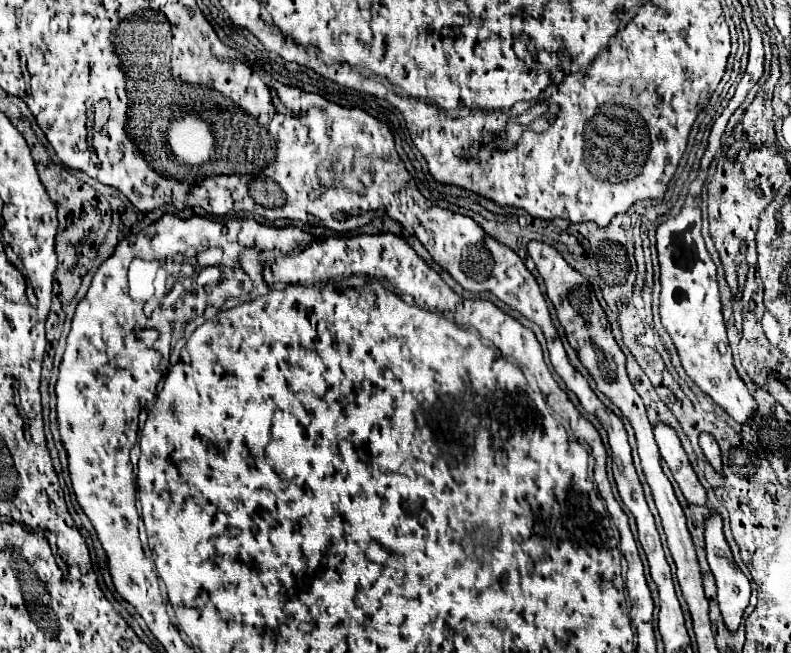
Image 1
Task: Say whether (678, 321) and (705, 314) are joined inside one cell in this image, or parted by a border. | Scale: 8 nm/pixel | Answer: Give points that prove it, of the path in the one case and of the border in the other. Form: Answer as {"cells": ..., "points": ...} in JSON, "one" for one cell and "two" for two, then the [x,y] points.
{"cells":"one","points":[[691,317]]}

